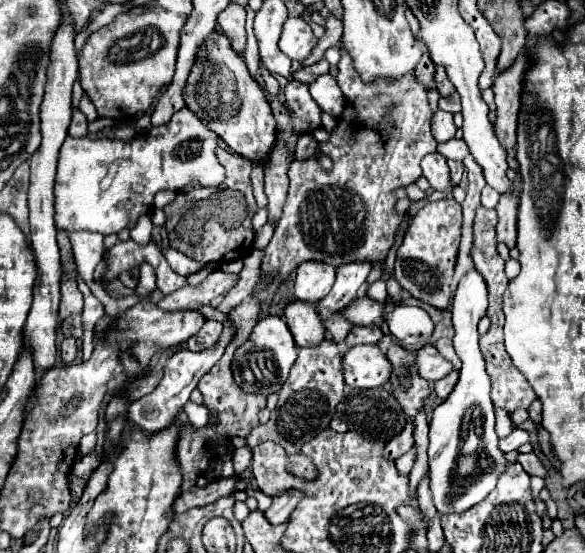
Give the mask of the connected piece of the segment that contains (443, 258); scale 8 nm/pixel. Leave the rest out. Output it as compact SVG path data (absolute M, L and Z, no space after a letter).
M454 198L430 202L412 218L404 234L404 242L396 254L394 278L400 282L400 286L414 298L428 302L440 310L448 308L450 304L450 280L454 274L456 252L460 244L460 222L462 208Z

